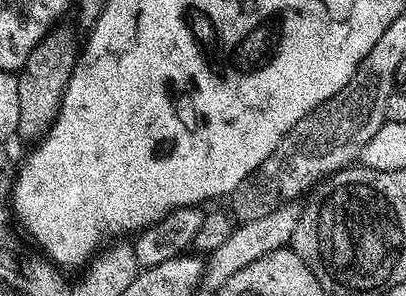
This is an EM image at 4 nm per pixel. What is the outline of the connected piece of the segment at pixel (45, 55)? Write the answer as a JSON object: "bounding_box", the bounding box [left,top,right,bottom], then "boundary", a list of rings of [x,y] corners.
{"bounding_box":[18,25,82,138],"boundary":[[[60,25],[49,29],[28,53],[28,59],[18,71],[18,131],[28,138],[43,135],[56,118],[64,89],[68,87],[72,69],[76,67],[76,59],[82,49],[81,39],[76,39],[77,27]]]}

